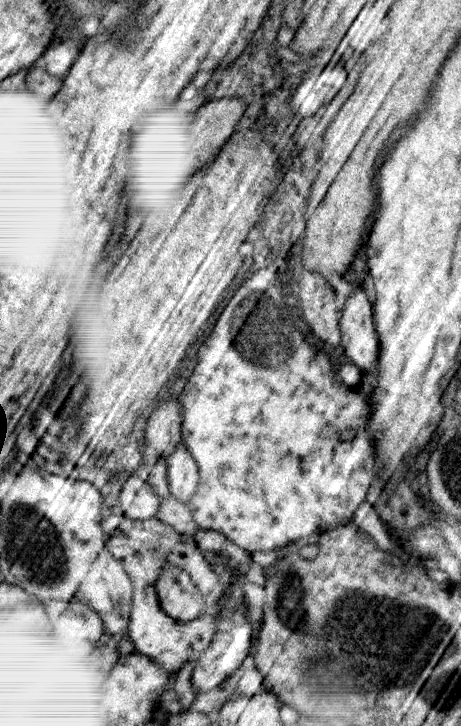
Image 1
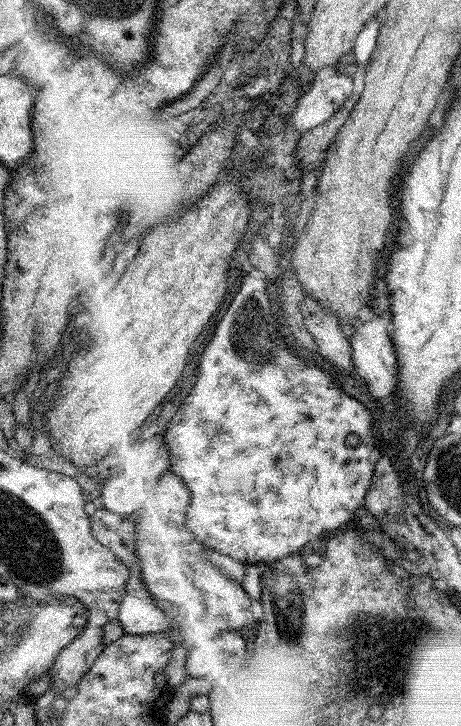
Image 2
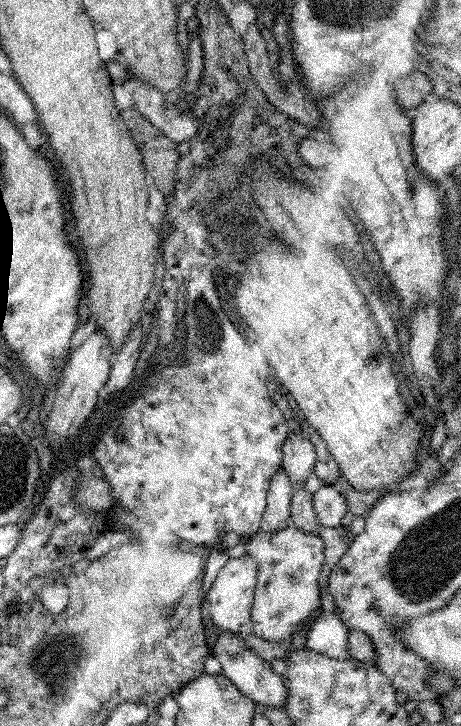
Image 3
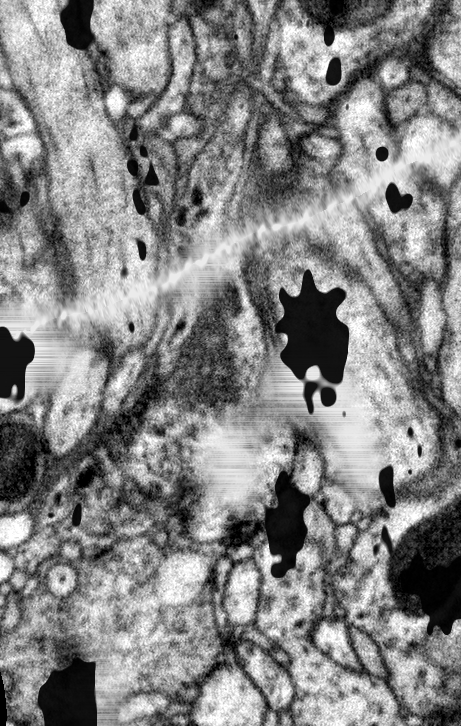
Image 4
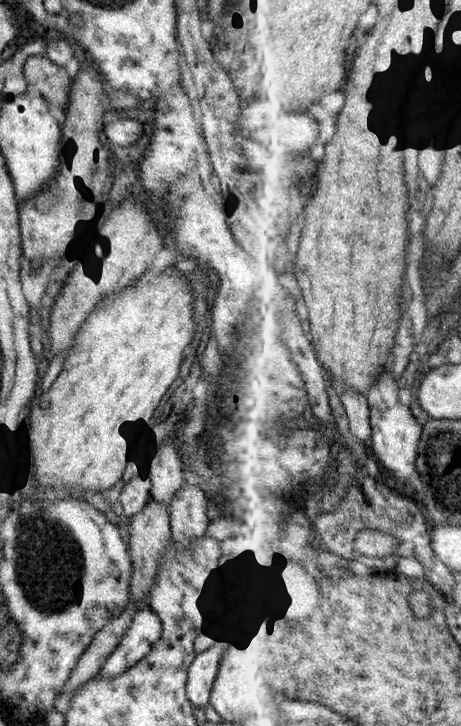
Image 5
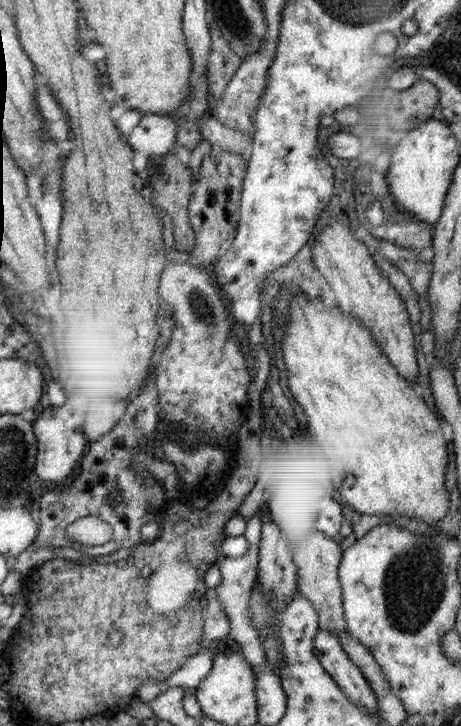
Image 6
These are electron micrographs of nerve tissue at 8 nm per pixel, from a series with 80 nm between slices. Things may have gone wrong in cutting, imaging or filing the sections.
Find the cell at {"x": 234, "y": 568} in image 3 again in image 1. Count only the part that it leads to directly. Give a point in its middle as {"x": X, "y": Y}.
{"x": 144, "y": 548}

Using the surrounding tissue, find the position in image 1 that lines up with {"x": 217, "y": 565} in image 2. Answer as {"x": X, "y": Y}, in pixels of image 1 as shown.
{"x": 217, "y": 559}

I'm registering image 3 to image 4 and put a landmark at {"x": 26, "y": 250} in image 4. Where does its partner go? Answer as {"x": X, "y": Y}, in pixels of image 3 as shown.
{"x": 38, "y": 257}

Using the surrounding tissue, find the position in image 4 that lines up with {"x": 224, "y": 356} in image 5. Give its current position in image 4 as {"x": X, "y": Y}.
{"x": 253, "y": 357}

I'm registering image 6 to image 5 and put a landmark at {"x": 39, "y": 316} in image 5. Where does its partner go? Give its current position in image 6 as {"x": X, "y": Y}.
{"x": 417, "y": 320}

